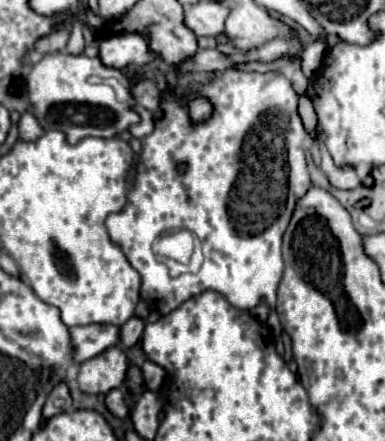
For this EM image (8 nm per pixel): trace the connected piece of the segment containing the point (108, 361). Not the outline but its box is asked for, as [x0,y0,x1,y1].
[78,346,128,394]

